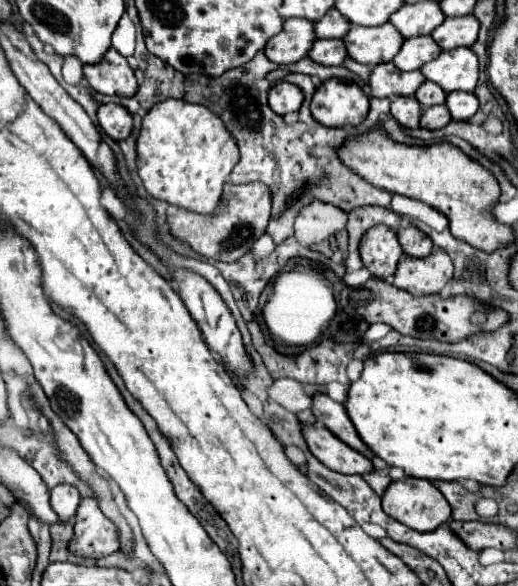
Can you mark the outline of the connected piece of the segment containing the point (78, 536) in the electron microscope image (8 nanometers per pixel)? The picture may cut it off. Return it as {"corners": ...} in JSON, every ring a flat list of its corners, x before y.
{"corners":[[86,497,76,513,74,537,68,549,78,557,102,559,118,551,118,533,108,517,102,515,94,497]]}

